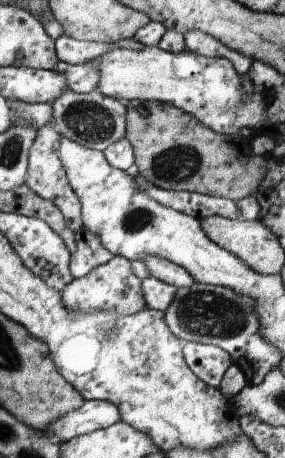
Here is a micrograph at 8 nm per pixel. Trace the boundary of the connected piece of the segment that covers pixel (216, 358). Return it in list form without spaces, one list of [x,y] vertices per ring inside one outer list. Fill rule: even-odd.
[[[185,342],[183,356],[204,383],[220,388],[225,371],[233,364],[231,355],[221,347],[200,342]]]

